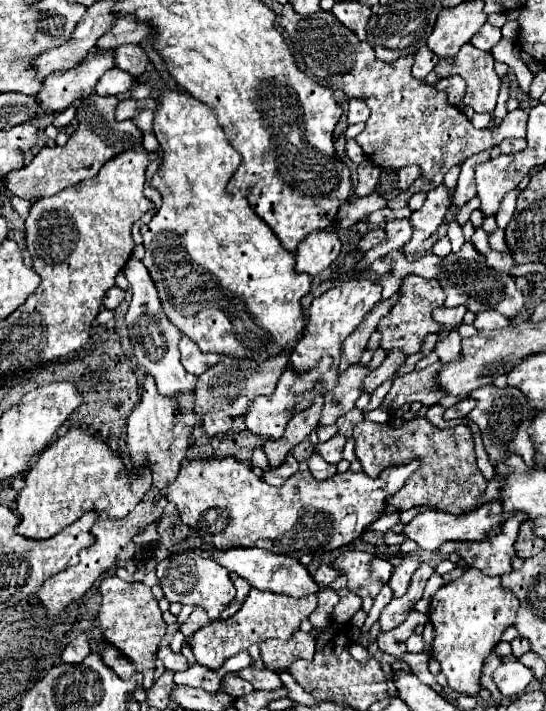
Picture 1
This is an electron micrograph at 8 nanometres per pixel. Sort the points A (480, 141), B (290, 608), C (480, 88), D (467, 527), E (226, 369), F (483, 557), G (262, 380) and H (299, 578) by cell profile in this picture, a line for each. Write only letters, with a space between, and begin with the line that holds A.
A
B
C
D
E G
F
H

